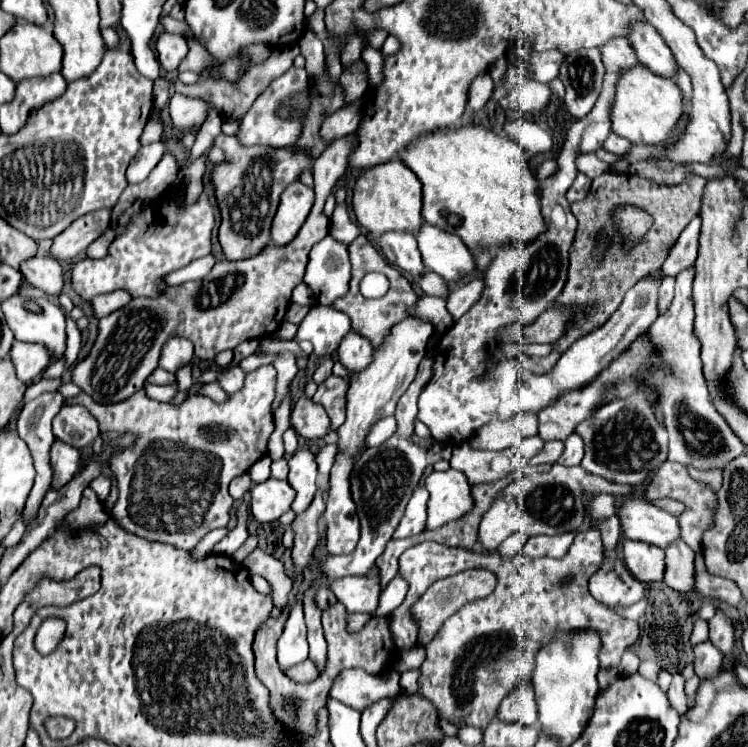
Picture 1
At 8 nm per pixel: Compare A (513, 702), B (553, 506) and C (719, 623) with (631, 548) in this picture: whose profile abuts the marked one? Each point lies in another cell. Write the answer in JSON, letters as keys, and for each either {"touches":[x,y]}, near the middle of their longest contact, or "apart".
{"A":"apart","B":"apart","C":"apart"}

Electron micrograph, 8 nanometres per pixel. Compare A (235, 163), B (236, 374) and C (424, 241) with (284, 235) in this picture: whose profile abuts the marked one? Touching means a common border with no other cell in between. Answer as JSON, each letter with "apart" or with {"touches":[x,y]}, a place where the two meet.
{"A":{"touches":[277,209]},"B":"apart","C":"apart"}

